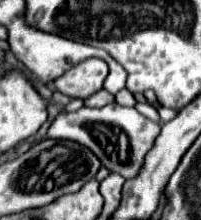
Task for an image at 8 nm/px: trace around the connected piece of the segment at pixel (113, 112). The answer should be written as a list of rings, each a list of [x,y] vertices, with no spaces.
[[[113,102],[103,108],[83,106],[75,112],[59,112],[59,116],[51,122],[47,130],[47,138],[61,138],[85,144],[95,152],[95,156],[105,168],[115,174],[121,174],[123,178],[133,178],[139,172],[145,154],[153,148],[157,132],[161,132],[157,122],[147,120],[135,108],[127,108]]]

